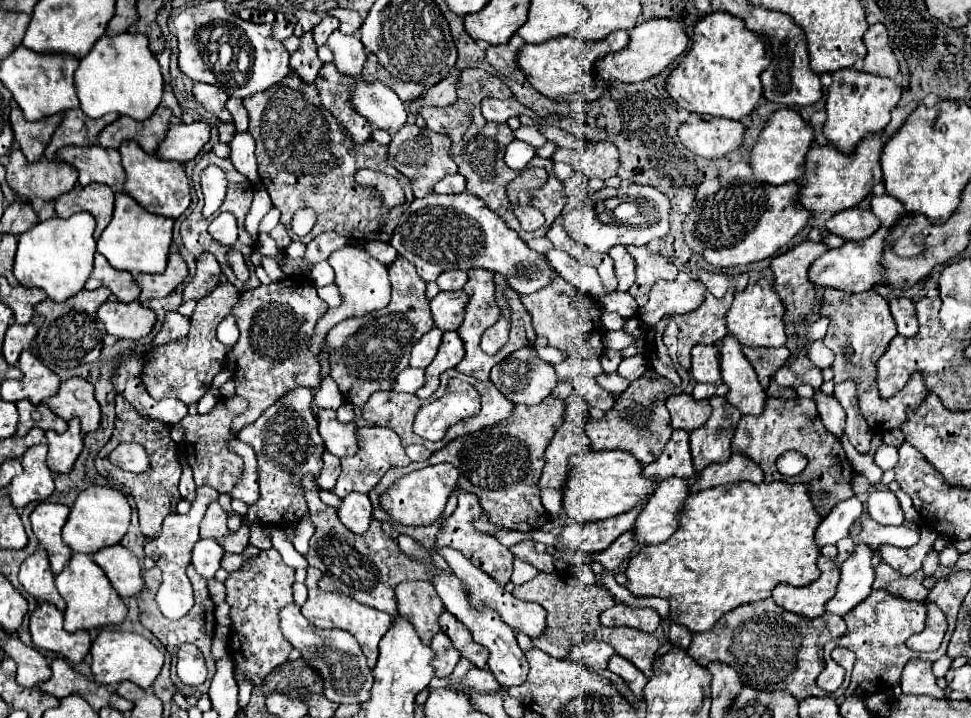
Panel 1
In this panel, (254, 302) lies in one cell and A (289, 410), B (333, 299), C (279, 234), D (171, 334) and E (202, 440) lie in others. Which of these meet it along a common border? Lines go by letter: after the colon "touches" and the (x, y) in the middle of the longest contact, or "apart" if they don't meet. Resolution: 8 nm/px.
A: touches (273, 404)
B: touches (321, 299)
C: apart
D: apart
E: touches (239, 414)

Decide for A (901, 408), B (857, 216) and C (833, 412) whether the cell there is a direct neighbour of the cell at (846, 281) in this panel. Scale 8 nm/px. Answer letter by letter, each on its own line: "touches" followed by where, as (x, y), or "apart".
A: touches (847, 291)
B: touches (864, 237)
C: apart

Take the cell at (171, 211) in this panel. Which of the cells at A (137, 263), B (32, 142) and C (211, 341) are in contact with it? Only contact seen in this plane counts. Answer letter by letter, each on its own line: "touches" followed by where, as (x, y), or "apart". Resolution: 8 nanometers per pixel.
A: touches (146, 209)
B: apart
C: apart

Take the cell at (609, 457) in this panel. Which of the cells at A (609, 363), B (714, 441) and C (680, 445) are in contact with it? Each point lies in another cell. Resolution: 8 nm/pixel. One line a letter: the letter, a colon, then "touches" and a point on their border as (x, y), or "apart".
A: apart
B: apart
C: touches (647, 476)

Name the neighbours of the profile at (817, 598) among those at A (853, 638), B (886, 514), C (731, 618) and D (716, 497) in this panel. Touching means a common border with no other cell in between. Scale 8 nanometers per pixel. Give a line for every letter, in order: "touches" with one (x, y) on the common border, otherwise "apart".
A: apart
B: apart
C: touches (793, 612)
D: touches (802, 585)

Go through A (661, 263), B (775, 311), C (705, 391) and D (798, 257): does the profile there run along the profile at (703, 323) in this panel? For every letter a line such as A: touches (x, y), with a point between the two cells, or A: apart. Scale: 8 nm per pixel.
A: apart
B: touches (727, 312)
C: apart
D: apart

